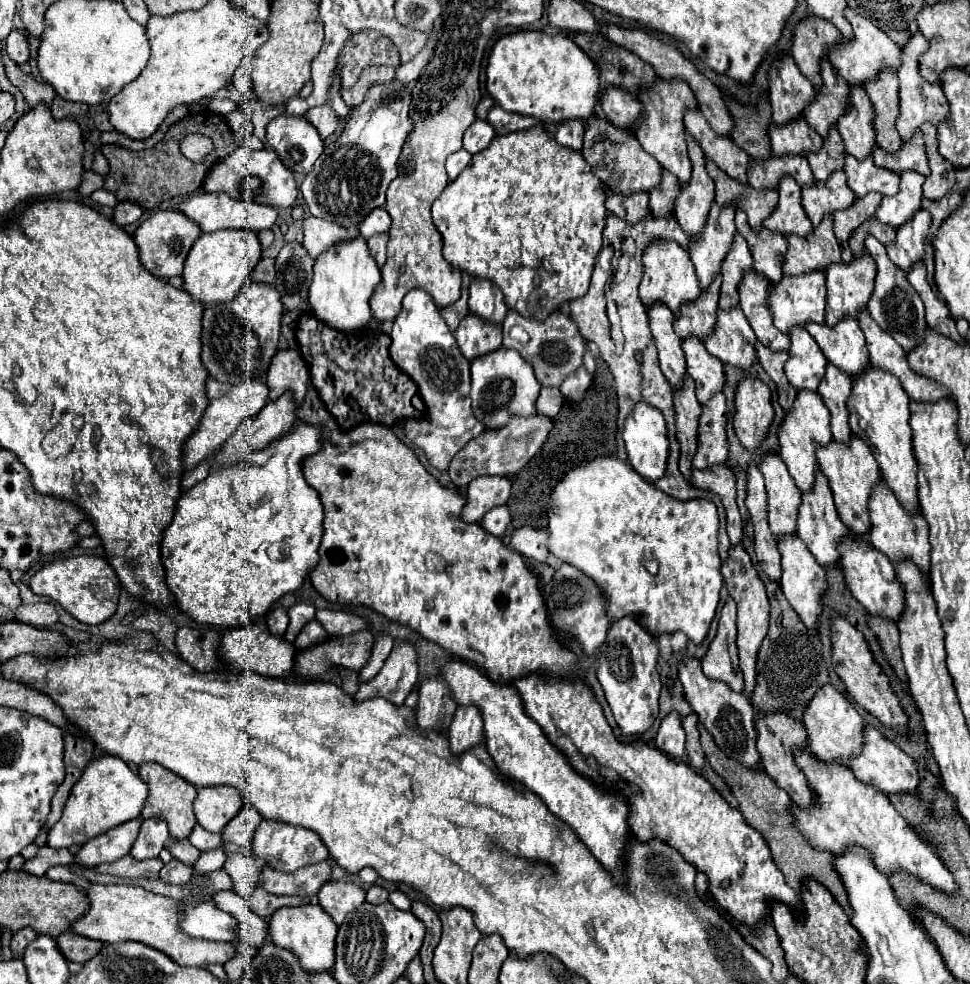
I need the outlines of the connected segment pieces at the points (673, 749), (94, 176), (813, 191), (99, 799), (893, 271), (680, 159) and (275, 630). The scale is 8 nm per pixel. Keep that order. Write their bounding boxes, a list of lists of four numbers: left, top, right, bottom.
[[656,711,684,759],[80,171,104,197],[802,173,854,227],[48,755,146,849],[866,237,928,355],[636,81,698,183],[266,609,288,635]]

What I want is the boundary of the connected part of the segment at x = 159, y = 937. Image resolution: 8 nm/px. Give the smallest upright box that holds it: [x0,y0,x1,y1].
[72,883,232,967]

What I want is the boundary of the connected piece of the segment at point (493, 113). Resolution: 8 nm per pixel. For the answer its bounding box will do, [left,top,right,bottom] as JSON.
[488,105,542,135]

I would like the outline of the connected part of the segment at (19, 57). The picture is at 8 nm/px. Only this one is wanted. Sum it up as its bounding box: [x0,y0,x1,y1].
[6,31,28,65]

